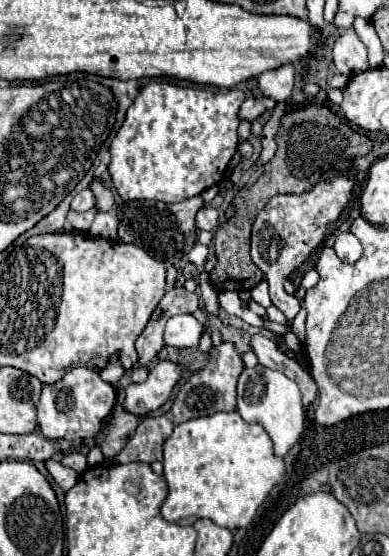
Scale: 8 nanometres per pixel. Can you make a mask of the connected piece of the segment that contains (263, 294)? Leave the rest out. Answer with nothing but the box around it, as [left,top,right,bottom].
[251,282,271,308]

